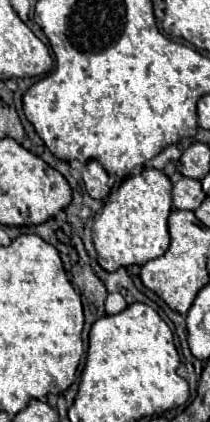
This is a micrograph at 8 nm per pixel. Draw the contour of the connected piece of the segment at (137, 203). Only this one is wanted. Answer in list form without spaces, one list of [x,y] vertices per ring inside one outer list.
[[[143,168],[137,174],[121,182],[119,188],[112,190],[105,198],[103,208],[93,218],[93,244],[99,254],[97,262],[103,270],[115,272],[119,268],[139,264],[159,258],[169,248],[167,218],[171,212],[171,182],[155,168]]]

